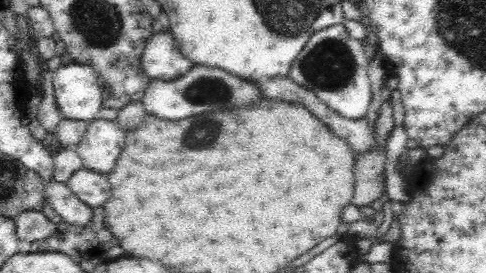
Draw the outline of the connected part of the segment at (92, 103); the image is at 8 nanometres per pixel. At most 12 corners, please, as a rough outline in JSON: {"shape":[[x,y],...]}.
{"shape":[[90,66],[51,73],[63,118],[91,122],[102,88]]}

